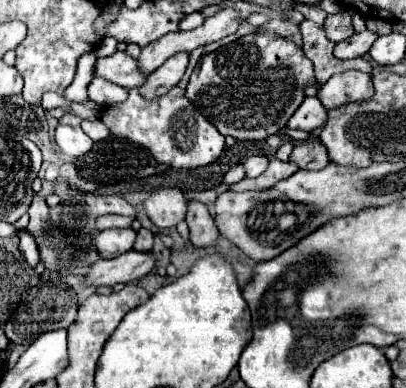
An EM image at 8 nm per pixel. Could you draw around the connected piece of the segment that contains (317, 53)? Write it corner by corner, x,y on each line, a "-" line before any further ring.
304,20
300,24
300,32
304,36
304,54
312,60
316,80
324,84
330,76
346,72
346,70
360,70
366,74
372,74
370,62
364,58
354,58
354,60
338,60
334,58
334,42
330,42
320,26
316,26
312,20

